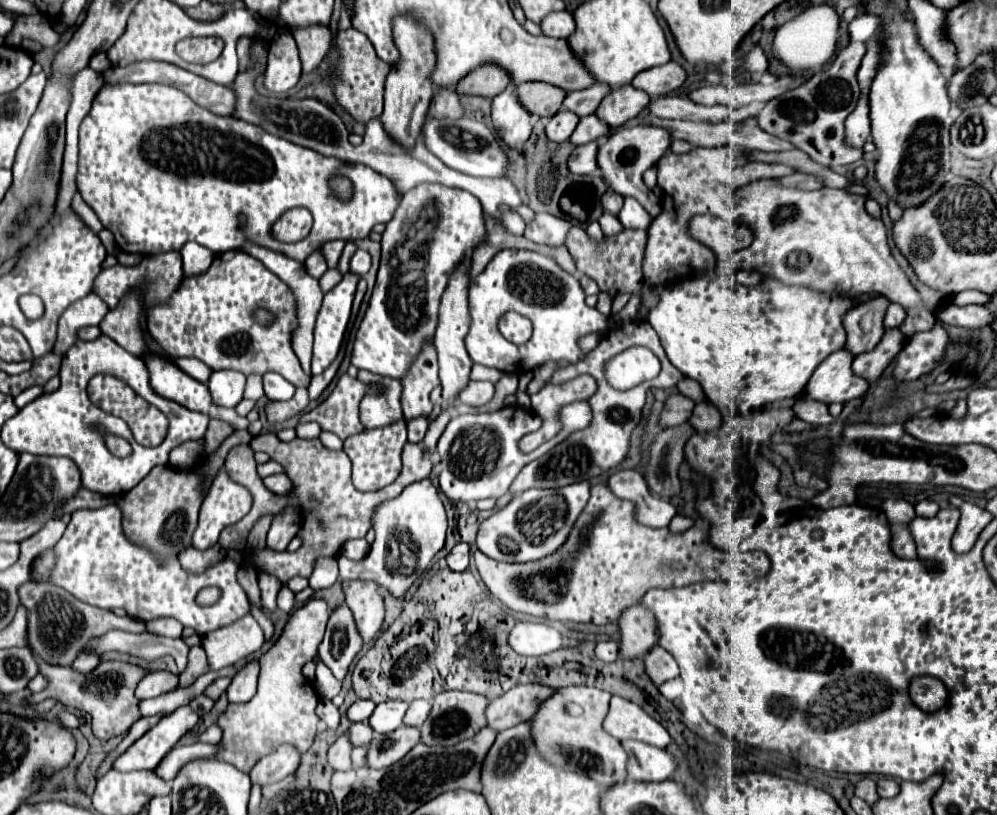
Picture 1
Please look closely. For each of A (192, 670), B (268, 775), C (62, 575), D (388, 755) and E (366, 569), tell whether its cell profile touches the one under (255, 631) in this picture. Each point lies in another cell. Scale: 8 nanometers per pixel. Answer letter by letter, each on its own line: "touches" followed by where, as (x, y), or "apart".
A: touches (206, 656)
B: apart
C: touches (226, 625)
D: apart
E: apart

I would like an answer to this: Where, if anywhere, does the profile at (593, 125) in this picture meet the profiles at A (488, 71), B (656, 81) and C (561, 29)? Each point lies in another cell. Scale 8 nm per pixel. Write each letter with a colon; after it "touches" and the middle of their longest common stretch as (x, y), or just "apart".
A: apart
B: apart
C: apart

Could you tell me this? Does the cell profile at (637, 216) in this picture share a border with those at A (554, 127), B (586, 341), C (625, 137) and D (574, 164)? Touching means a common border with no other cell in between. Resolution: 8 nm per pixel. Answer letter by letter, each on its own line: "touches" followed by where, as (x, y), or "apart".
A: apart
B: apart
C: touches (640, 204)
D: apart

